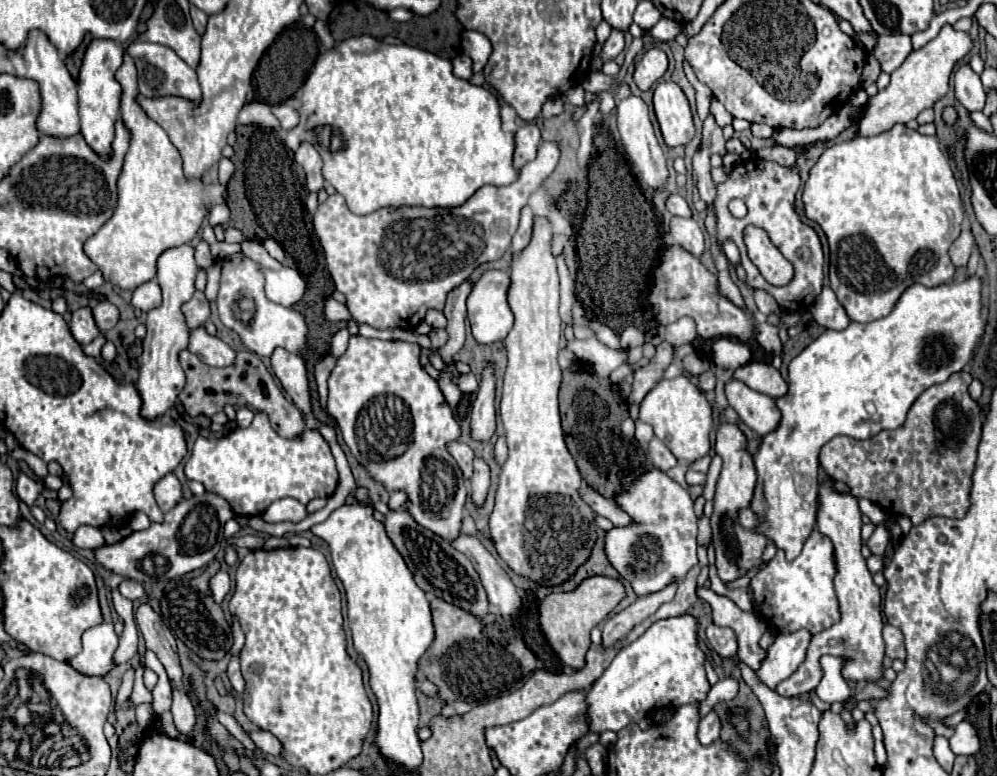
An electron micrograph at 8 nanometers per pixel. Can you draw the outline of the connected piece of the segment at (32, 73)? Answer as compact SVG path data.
M33 29L29 33L27 43L15 51L25 63L25 77L35 79L41 87L41 99L43 99L43 109L37 119L37 127L45 135L55 135L55 137L69 137L79 133L79 99L77 99L77 85L67 71L61 55L57 53L57 47L41 33L39 29Z

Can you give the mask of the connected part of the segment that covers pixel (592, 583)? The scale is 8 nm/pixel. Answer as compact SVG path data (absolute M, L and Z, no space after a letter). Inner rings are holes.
M595 575L595 577L583 579L569 593L549 593L547 597L537 599L539 629L561 663L573 669L581 669L585 665L585 653L591 645L591 637L589 637L591 629L597 623L601 623L609 615L609 611L617 607L623 595L625 595L625 589L617 579Z

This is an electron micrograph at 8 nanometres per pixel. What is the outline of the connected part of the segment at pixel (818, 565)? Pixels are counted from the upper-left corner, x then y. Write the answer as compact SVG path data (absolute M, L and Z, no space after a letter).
M817 529L807 537L803 551L797 559L787 561L783 551L763 567L753 579L753 601L757 615L765 625L775 633L793 633L797 629L809 629L811 635L817 635L839 621L839 605L833 589L835 575L835 559L833 547L827 537L823 537Z

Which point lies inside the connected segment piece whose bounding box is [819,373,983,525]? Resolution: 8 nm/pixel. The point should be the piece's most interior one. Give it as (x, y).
(923, 468)

